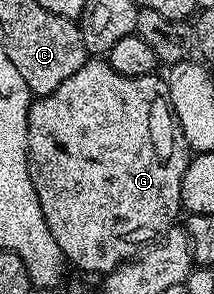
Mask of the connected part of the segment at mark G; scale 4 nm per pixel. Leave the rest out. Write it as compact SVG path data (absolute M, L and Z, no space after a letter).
M89 60L85 62L70 80L62 80L52 94L37 97L28 107L28 167L34 188L38 192L38 204L42 204L42 216L46 216L46 224L50 232L54 232L54 240L58 240L58 248L65 259L72 262L80 270L88 274L103 276L139 255L141 251L152 245L157 238L177 225L176 217L182 214L180 189L182 176L188 167L190 147L182 132L182 124L172 107L168 83L156 74L146 76L122 76L110 68L107 60Z

